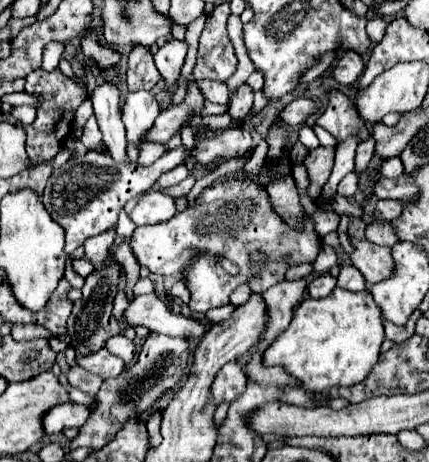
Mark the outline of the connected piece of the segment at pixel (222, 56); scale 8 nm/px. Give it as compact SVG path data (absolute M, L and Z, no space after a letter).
M221 2L209 16L199 40L195 80L227 80L237 68L235 48L227 34L227 20L231 16L229 4Z

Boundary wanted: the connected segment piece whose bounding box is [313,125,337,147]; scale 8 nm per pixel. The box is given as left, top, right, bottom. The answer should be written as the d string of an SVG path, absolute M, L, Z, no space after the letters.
M314 125L313 129L315 130L315 134L317 135L320 145L324 147L336 147L337 140L325 129L318 125Z

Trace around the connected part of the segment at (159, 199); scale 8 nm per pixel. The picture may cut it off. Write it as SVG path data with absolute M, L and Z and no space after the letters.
M151 190L143 194L143 198L137 202L133 214L129 216L137 226L145 224L159 224L175 216L175 198L169 194L163 194L159 190Z

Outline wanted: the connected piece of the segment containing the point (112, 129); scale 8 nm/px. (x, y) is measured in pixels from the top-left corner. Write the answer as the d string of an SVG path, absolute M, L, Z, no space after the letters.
M103 82L95 86L89 100L95 108L95 118L103 132L103 142L107 144L113 160L127 162L127 138L125 138L125 124L121 124L121 92L115 84Z

